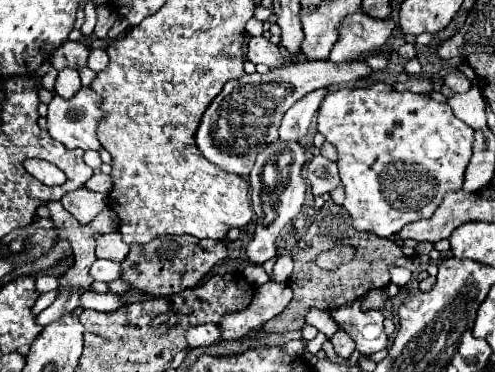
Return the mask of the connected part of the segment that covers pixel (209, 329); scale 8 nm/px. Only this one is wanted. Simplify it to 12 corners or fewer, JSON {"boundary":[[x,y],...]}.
{"boundary":[[217,324],[191,326],[185,334],[189,348],[221,342]]}

